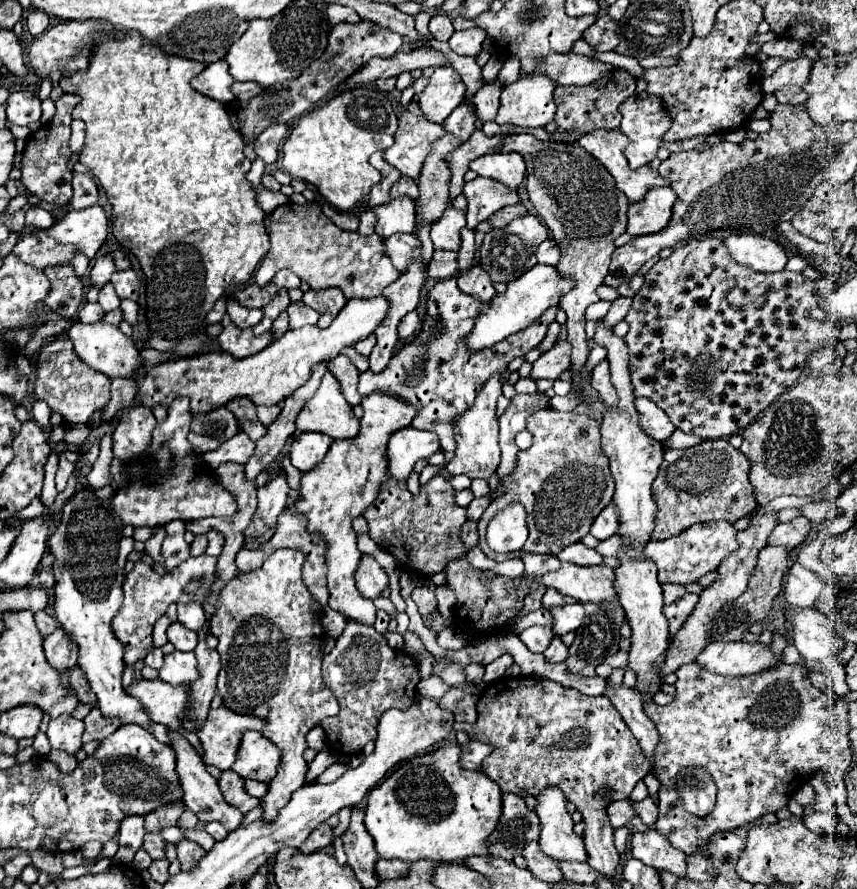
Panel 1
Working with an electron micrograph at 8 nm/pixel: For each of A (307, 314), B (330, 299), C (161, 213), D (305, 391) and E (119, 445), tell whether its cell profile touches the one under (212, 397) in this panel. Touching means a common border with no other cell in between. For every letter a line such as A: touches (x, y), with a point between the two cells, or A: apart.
A: touches (302, 326)
B: touches (334, 318)
C: touches (189, 356)
D: touches (304, 382)
E: touches (144, 404)

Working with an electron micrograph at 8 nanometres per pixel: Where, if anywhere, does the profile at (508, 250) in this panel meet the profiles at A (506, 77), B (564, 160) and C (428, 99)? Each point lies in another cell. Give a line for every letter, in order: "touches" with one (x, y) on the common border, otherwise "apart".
A: apart
B: touches (545, 225)
C: apart

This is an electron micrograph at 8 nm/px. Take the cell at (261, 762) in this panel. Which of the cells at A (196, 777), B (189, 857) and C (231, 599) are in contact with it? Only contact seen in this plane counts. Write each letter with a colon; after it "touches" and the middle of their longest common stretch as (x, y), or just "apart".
A: apart
B: apart
C: touches (280, 751)

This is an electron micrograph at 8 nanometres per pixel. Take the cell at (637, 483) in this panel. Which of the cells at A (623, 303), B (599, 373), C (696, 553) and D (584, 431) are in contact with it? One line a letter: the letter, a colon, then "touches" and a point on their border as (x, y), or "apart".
A: touches (605, 324)
B: touches (613, 384)
C: touches (631, 544)
D: touches (608, 461)

